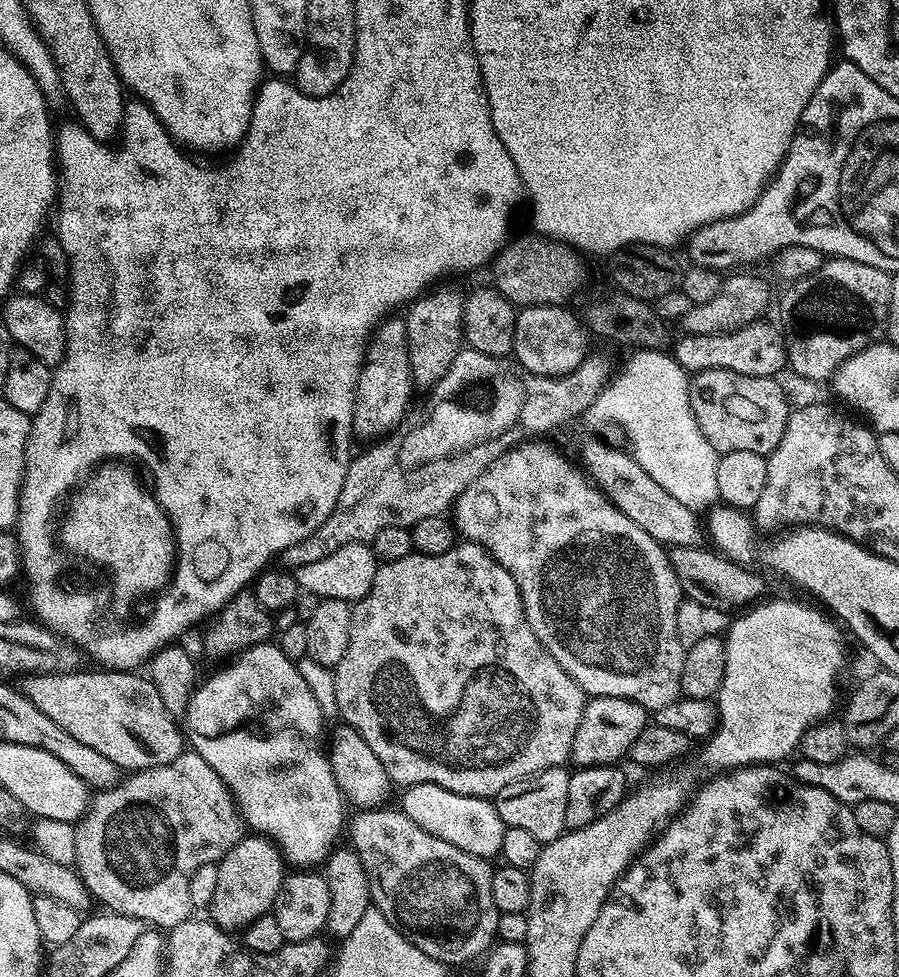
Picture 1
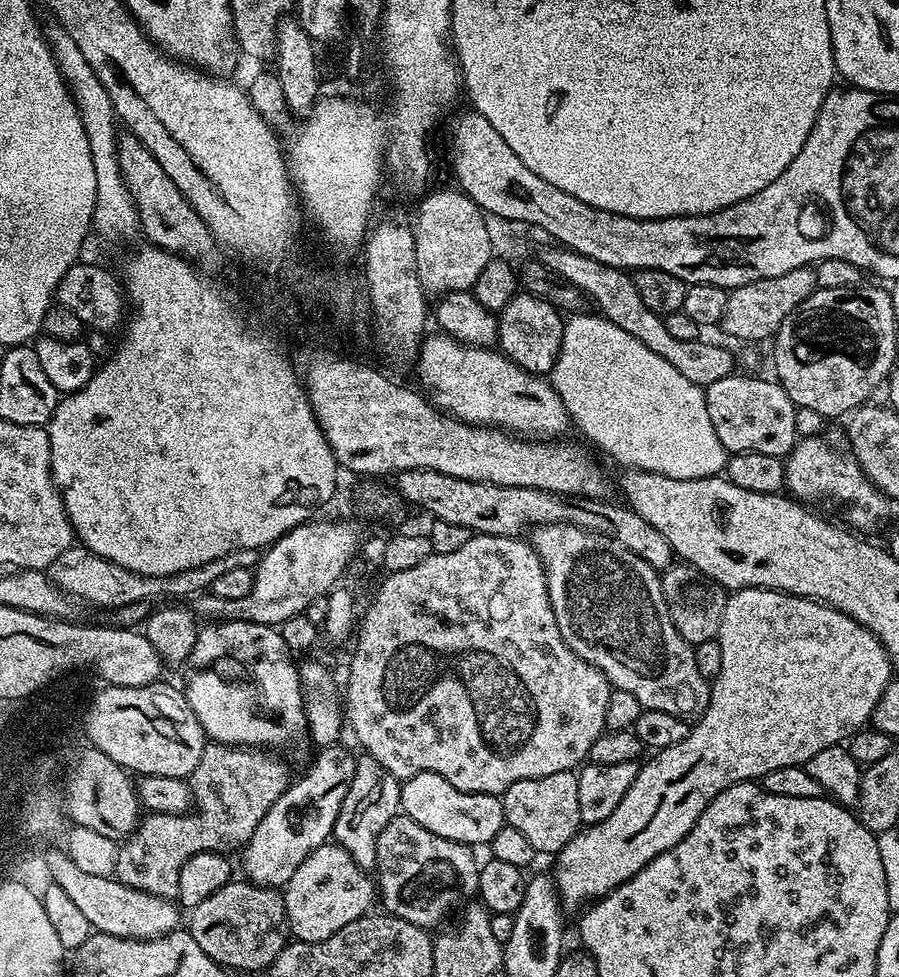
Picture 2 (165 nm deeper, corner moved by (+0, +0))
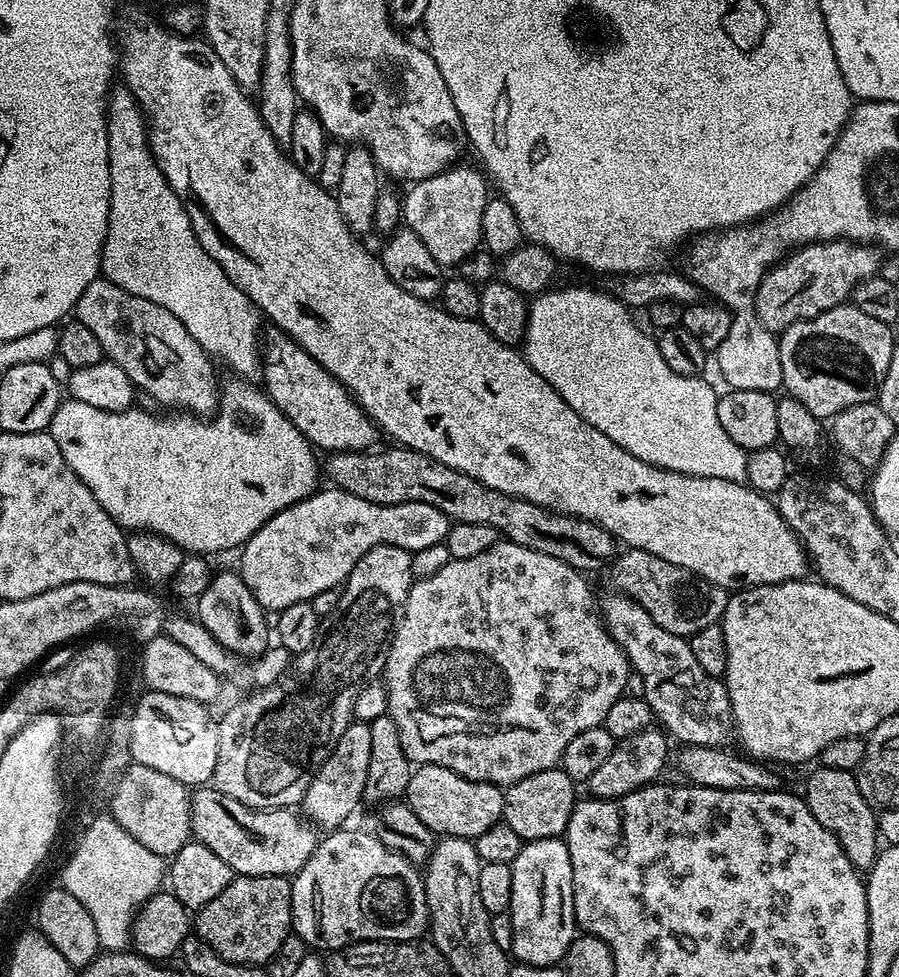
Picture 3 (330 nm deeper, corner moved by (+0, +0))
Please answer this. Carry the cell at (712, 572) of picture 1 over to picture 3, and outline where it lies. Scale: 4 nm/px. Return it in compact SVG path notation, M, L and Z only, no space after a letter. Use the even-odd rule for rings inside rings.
M388 446L392 448L373 447L362 452L333 452L328 459L328 476L335 487L343 492L354 494L358 498L366 498L366 502L375 504L401 504L402 502L427 502L442 514L448 516L449 521L461 524L462 522L483 522L486 526L494 526L501 537L510 540L518 546L526 546L538 550L542 554L550 554L550 558L558 558L566 562L571 568L589 570L599 564L607 565L616 559L618 555L618 541L611 536L601 524L595 524L589 520L583 520L577 516L567 516L561 512L552 512L548 508L538 506L529 500L514 498L502 494L498 490L490 490L482 482L470 478L465 472L454 470L442 462L438 462L433 456L427 456L416 452L412 448L403 446Z

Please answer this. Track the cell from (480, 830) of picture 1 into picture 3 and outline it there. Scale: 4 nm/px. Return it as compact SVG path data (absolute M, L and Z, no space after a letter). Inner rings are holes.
M422 764L410 778L406 803L437 837L461 836L475 841L477 836L486 834L490 826L501 823L504 815L504 788L498 784L467 780L449 768Z

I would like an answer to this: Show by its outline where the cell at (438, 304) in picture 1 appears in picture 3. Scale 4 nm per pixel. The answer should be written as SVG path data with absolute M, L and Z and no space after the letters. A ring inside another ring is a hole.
M464 162L457 163L444 172L434 174L425 180L415 181L408 193L402 196L403 223L426 245L426 250L441 266L458 266L470 255L477 251L482 244L482 210L486 210L486 202L490 198L488 192L489 181L479 167L467 168Z

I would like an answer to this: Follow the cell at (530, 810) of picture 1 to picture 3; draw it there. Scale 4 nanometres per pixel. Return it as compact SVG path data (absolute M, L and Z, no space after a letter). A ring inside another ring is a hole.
M559 766L530 774L530 778L522 778L522 782L509 784L504 788L503 823L508 824L510 830L515 830L525 842L563 837L578 799L576 788L574 781Z

